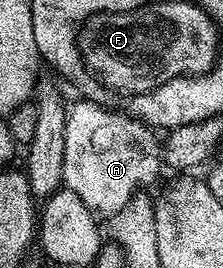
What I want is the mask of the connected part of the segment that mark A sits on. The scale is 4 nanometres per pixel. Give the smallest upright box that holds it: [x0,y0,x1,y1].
[62,99,164,215]

